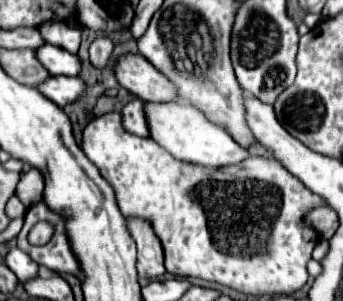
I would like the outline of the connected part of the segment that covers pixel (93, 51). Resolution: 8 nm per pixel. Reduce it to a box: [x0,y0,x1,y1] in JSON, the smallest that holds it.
[89,38,113,68]

